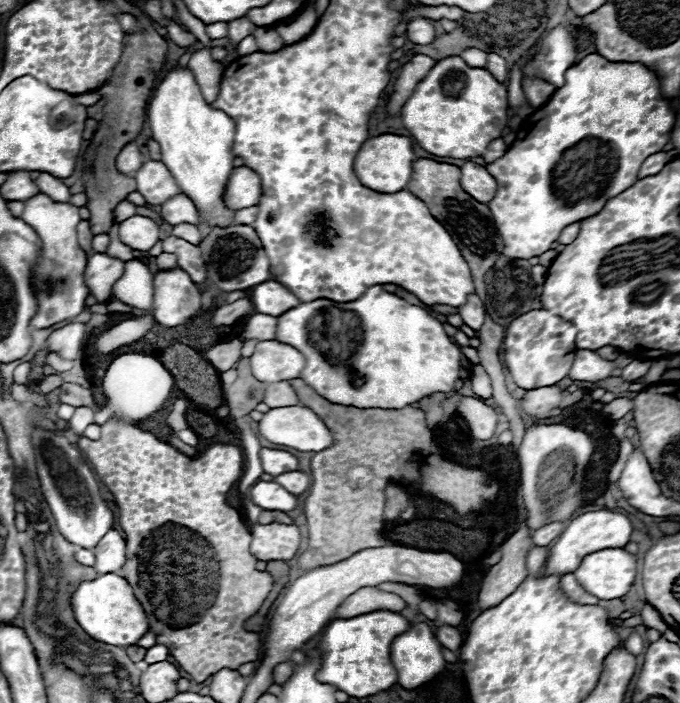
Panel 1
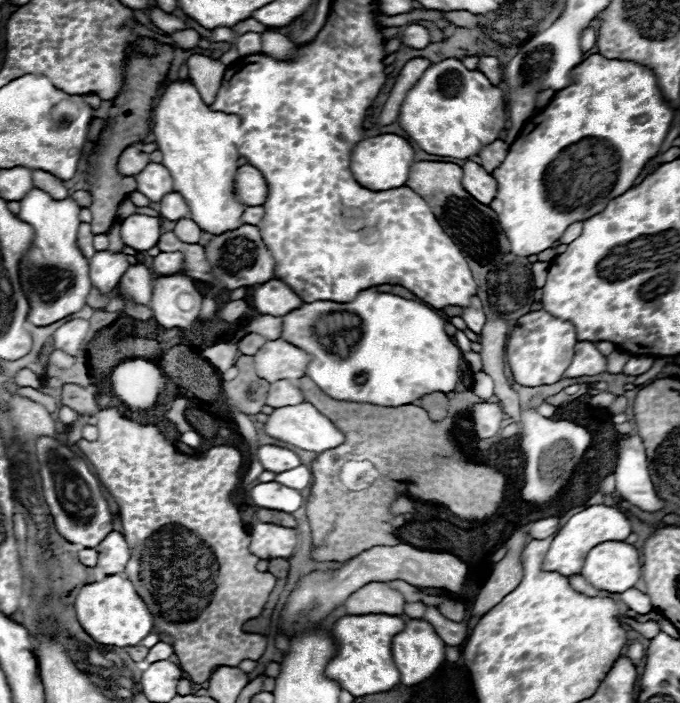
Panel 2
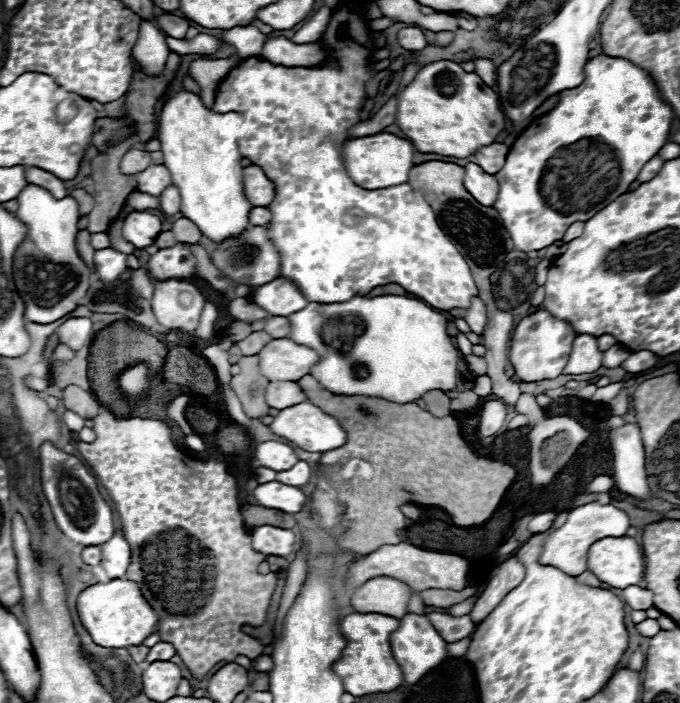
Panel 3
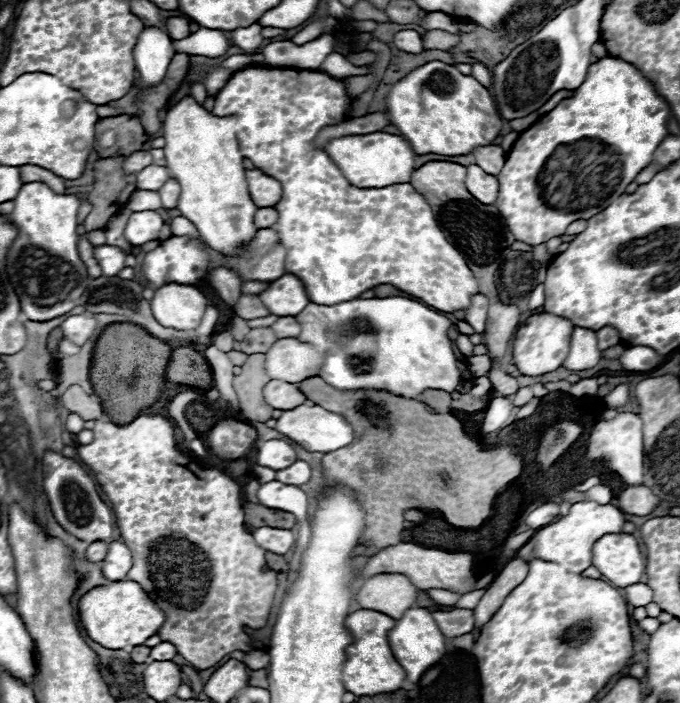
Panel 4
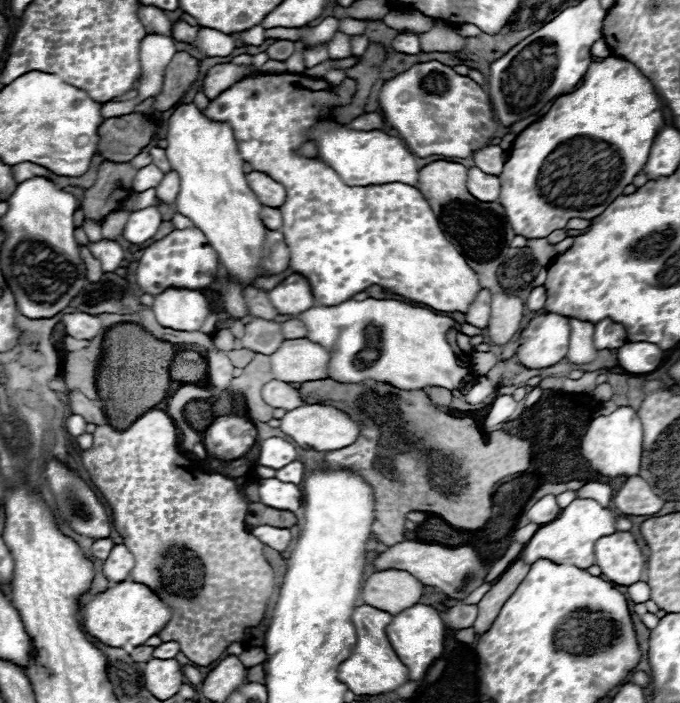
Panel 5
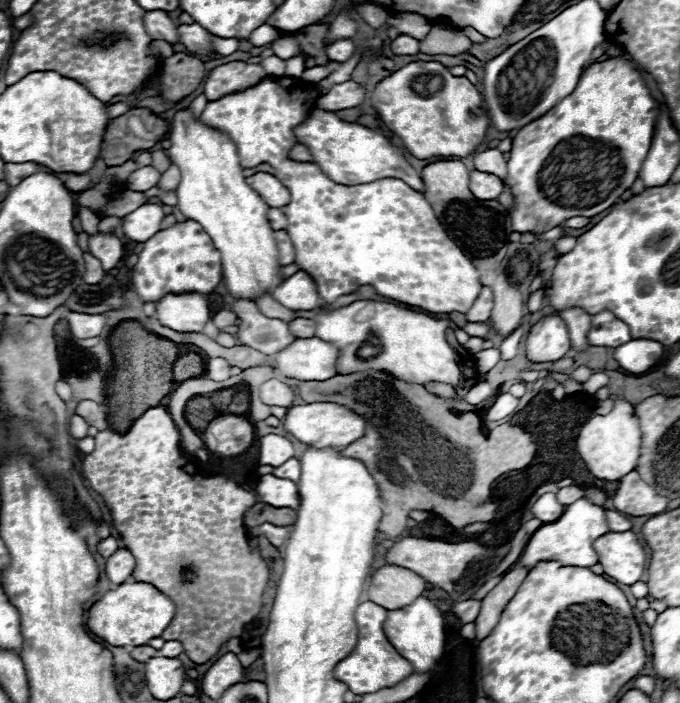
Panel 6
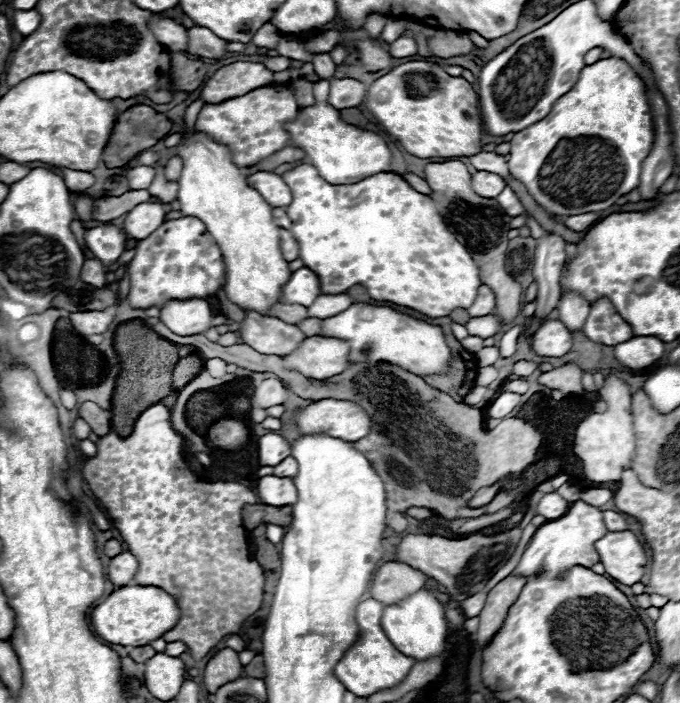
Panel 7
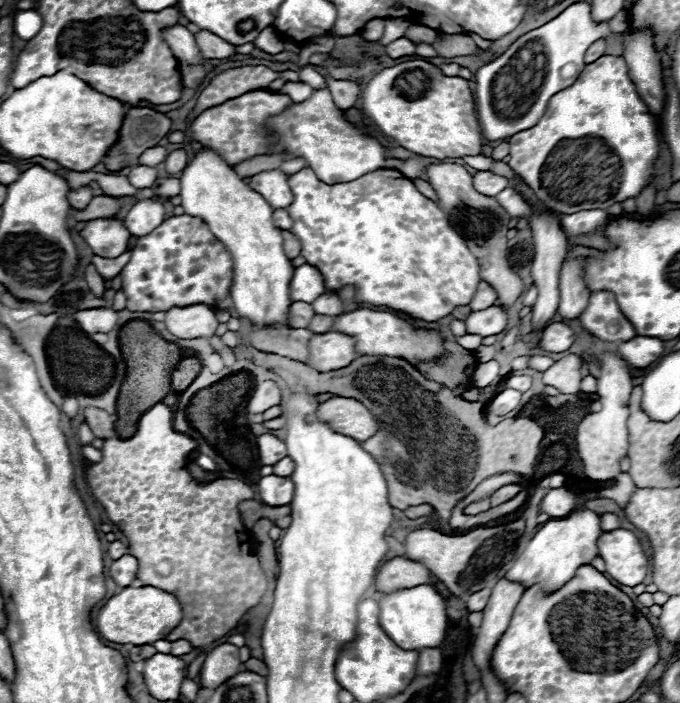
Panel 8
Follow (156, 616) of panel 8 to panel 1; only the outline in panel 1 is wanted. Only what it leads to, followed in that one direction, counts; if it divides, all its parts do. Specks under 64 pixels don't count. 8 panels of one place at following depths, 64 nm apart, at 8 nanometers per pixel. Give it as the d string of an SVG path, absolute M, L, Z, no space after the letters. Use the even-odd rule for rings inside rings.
M104 574L96 580L82 582L72 594L70 602L78 624L84 628L88 636L92 636L98 642L126 648L138 644L138 640L150 630L146 612L142 604L136 600L132 586L118 574Z

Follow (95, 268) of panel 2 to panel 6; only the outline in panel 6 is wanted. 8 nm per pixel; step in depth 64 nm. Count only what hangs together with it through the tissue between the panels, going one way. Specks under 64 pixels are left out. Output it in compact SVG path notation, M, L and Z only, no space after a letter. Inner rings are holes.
M114 232L90 234L88 248L90 248L90 254L102 262L104 270L116 268L124 256L124 244Z

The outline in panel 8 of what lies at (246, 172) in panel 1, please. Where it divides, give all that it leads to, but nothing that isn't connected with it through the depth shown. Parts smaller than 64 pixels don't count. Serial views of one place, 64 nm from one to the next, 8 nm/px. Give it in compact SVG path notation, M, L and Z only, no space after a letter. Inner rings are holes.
M280 168L276 170L266 170L260 174L254 174L248 178L248 184L252 190L262 194L266 202L278 210L278 208L288 208L294 200L292 190L288 186L288 174L282 172Z

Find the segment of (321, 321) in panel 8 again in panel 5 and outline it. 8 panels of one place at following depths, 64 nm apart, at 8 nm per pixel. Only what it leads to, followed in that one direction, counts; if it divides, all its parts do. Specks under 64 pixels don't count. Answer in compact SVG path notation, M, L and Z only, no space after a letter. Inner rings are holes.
M298 318L282 322L282 332L286 332L286 338L290 338L290 340L292 338L306 338L306 334L308 334L304 322L298 320Z

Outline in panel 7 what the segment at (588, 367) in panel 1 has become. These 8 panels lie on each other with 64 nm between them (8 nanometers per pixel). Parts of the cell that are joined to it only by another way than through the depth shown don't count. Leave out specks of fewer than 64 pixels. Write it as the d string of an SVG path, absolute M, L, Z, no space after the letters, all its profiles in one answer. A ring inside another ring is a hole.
M564 292L558 304L558 312L560 312L560 322L564 322L574 332L582 330L582 324L590 312L590 304L578 292Z

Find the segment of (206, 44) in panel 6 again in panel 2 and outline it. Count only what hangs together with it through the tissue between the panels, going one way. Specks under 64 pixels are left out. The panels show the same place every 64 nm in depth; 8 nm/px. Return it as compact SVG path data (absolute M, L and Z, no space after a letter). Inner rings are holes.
M152 8L150 10L150 20L166 34L178 32L178 30L186 30L186 22L174 14L166 14L160 8Z

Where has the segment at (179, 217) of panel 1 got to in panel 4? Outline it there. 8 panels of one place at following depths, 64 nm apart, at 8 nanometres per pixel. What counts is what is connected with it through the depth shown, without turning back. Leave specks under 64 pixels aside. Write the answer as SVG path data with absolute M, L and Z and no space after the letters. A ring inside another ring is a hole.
M170 176L164 182L164 186L158 190L158 194L160 194L160 200L162 200L164 208L176 208L178 196L180 196L180 184Z

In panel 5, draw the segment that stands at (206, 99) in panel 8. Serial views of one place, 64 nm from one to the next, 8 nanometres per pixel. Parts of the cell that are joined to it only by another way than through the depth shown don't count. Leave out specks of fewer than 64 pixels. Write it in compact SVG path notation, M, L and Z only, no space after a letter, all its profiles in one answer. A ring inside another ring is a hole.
M232 62L218 64L218 66L210 68L206 78L204 78L204 94L210 100L214 100L224 90L228 90L236 82L240 82L242 78L252 76L252 74L260 74L260 68L256 68L256 66L238 66L238 64L232 64Z

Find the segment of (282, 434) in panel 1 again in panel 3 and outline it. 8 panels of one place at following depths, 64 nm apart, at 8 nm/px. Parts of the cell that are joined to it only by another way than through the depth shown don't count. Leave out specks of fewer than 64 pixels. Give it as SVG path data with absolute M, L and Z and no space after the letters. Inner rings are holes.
M310 402L280 410L270 430L306 452L328 452L346 444L346 430L340 422Z

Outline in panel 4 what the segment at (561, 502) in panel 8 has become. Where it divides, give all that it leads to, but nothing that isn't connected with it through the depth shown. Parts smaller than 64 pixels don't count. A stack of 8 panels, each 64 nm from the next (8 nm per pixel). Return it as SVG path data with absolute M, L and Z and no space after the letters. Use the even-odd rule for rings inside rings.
M542 502L540 506L536 506L536 508L528 514L526 524L528 524L530 528L538 530L538 528L550 524L550 522L558 516L558 512L560 512L560 510L558 510L558 504L556 504L556 502Z

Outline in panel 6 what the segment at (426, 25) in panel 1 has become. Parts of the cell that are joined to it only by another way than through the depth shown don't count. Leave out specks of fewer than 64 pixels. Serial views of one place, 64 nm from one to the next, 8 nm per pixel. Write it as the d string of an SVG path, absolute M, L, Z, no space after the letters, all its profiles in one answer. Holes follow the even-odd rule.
M400 34L394 42L392 42L392 52L396 56L412 56L412 54L418 54L420 48L418 48L418 40L412 38L412 36L406 36L406 34Z

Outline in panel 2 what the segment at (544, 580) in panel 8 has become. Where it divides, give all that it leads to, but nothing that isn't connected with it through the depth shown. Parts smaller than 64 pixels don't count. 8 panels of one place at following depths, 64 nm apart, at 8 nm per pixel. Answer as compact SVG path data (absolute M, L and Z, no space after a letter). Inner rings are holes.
M604 504L588 506L582 512L570 516L568 522L558 530L558 534L554 536L546 556L542 560L542 568L562 572L564 576L580 574L580 570L584 566L584 558L590 552L590 548L594 548L594 544L600 544L606 540L626 540L630 532L632 532L632 528L630 528L626 514L622 514L614 506L604 506Z

